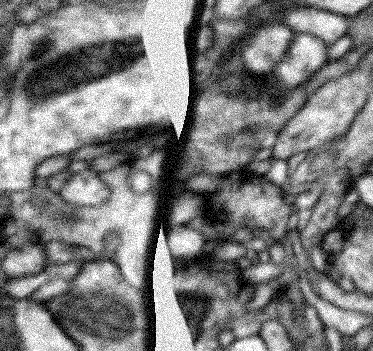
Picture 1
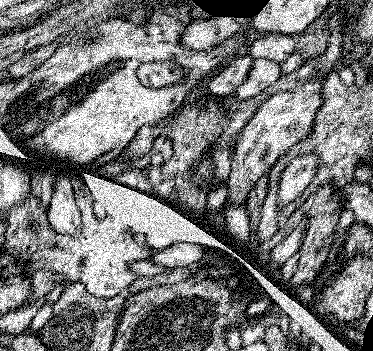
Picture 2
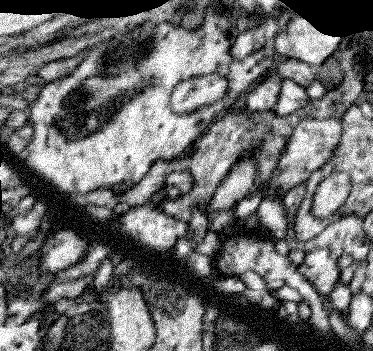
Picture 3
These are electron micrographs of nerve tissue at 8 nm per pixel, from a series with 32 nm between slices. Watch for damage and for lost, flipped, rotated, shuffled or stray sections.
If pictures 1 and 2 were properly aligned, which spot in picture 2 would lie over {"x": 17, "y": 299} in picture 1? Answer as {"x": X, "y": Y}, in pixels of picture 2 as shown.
{"x": 14, "y": 337}

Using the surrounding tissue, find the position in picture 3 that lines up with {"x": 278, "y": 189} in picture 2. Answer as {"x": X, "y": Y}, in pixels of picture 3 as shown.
{"x": 315, "y": 198}

